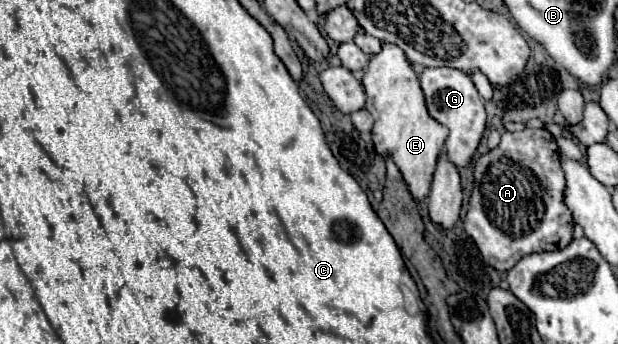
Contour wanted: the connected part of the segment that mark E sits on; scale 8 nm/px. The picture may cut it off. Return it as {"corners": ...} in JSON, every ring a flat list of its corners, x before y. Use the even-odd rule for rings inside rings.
{"corners":[[383,43,381,51,371,57,361,85,367,95,365,109,375,119,373,143,377,153,383,157,391,157,395,161,409,185,411,195,417,201,425,199,429,193,437,157,443,151,443,143,447,139,447,129,445,125,429,117,419,75,413,71,413,65,405,57,403,49,399,49,397,45]]}

